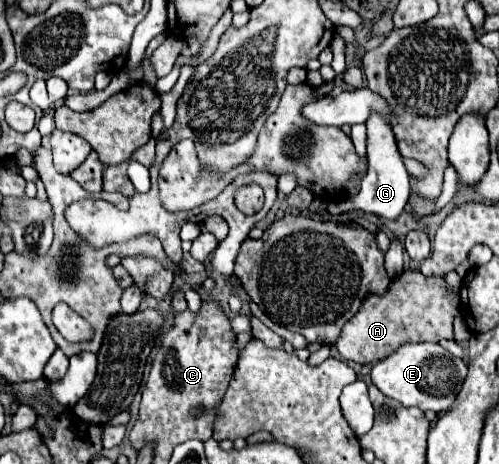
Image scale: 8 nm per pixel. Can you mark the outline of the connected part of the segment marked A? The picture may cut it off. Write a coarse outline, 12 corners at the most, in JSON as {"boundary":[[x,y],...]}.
{"boundary":[[403,271],[371,293],[335,347],[365,365],[407,341],[453,339],[459,295]]}

